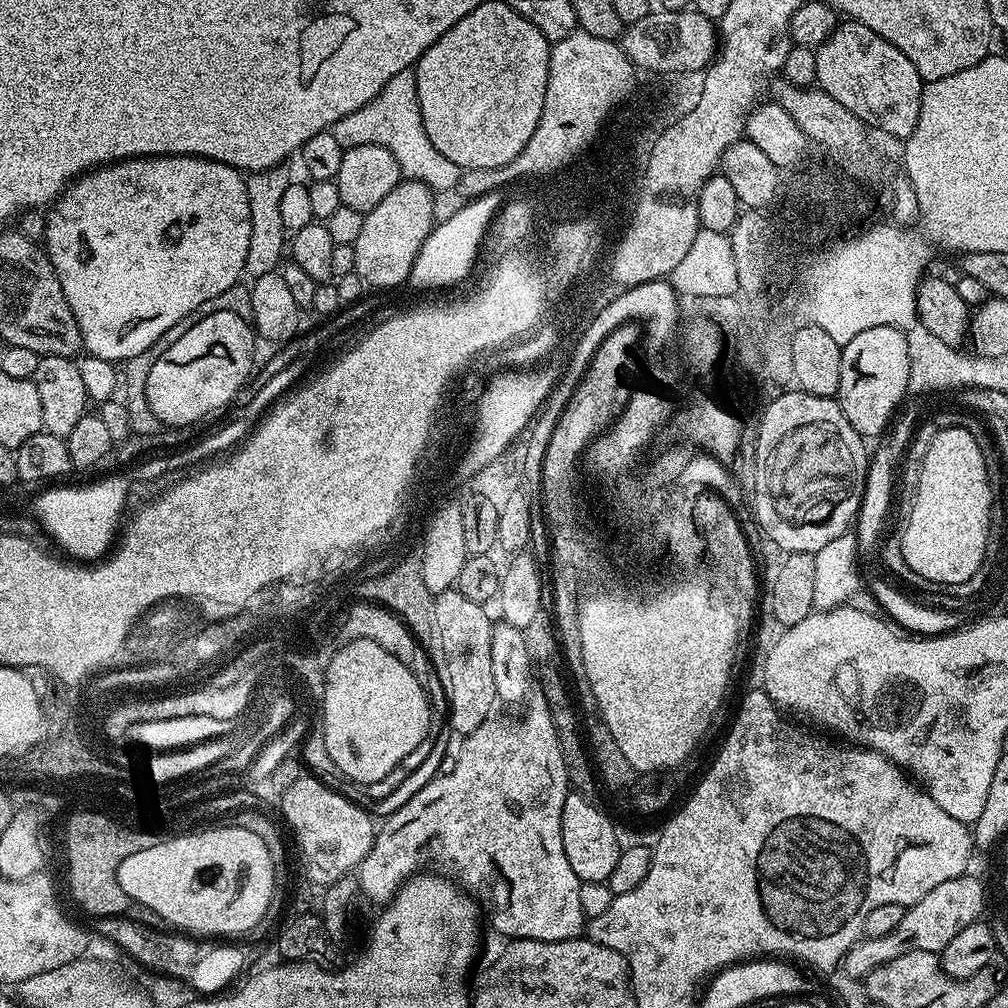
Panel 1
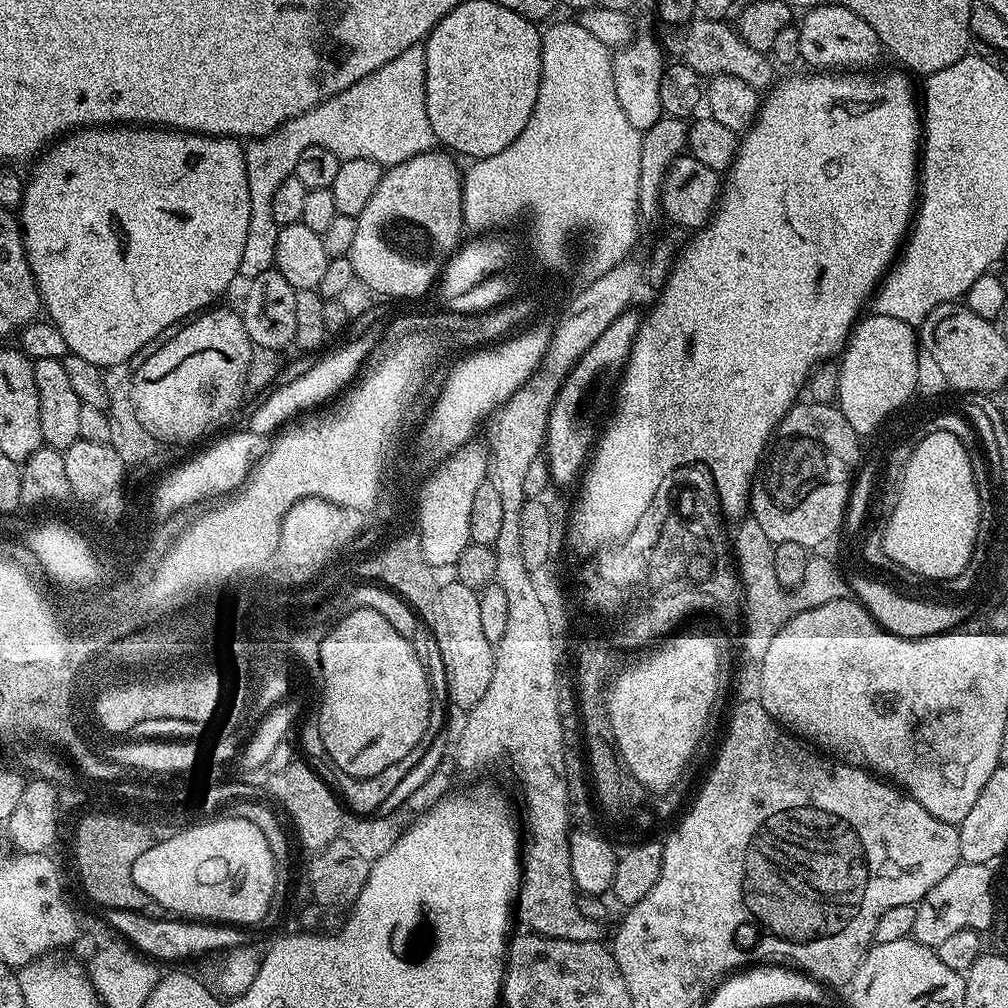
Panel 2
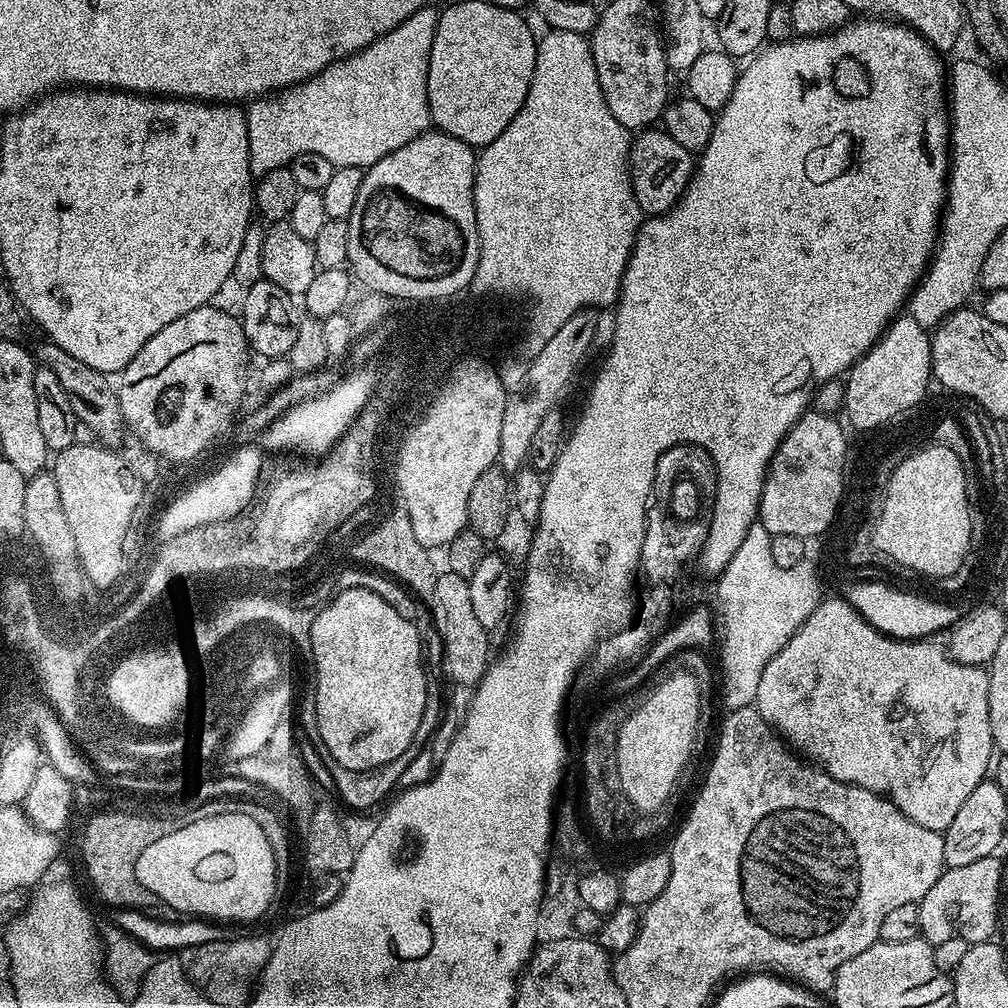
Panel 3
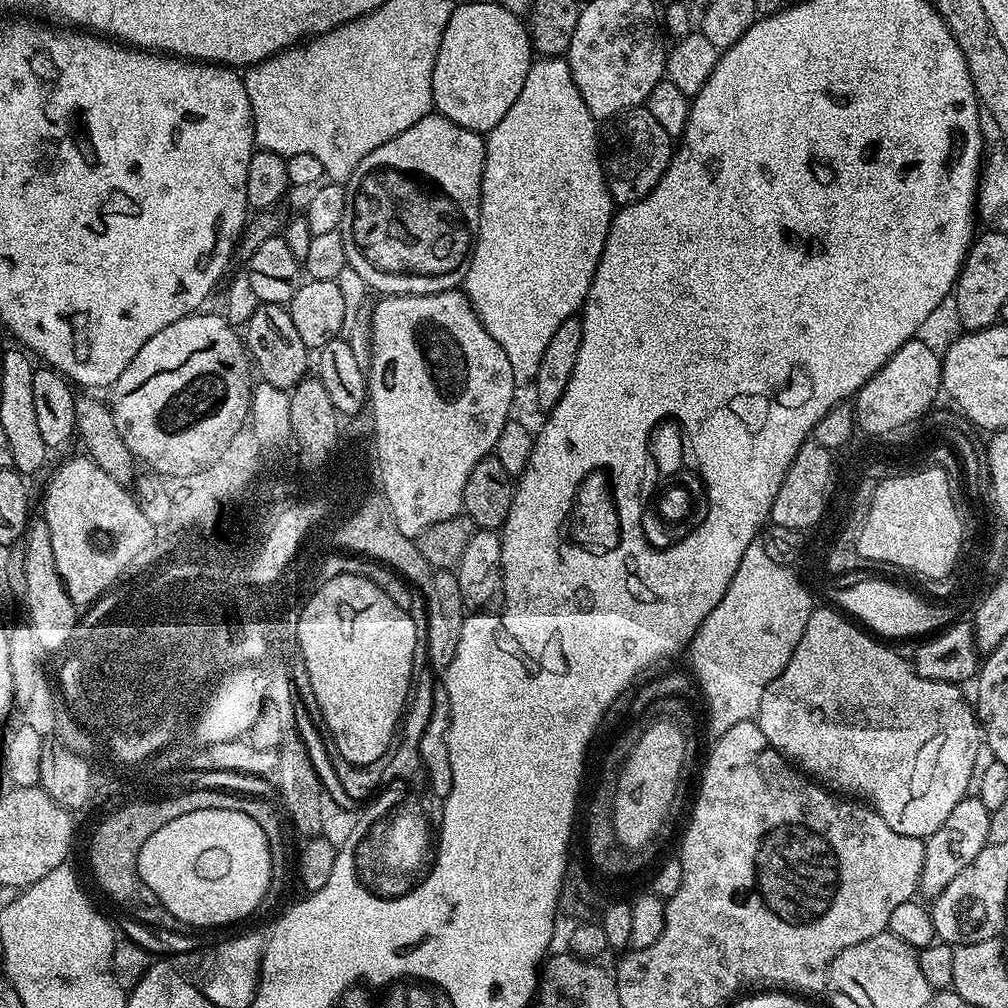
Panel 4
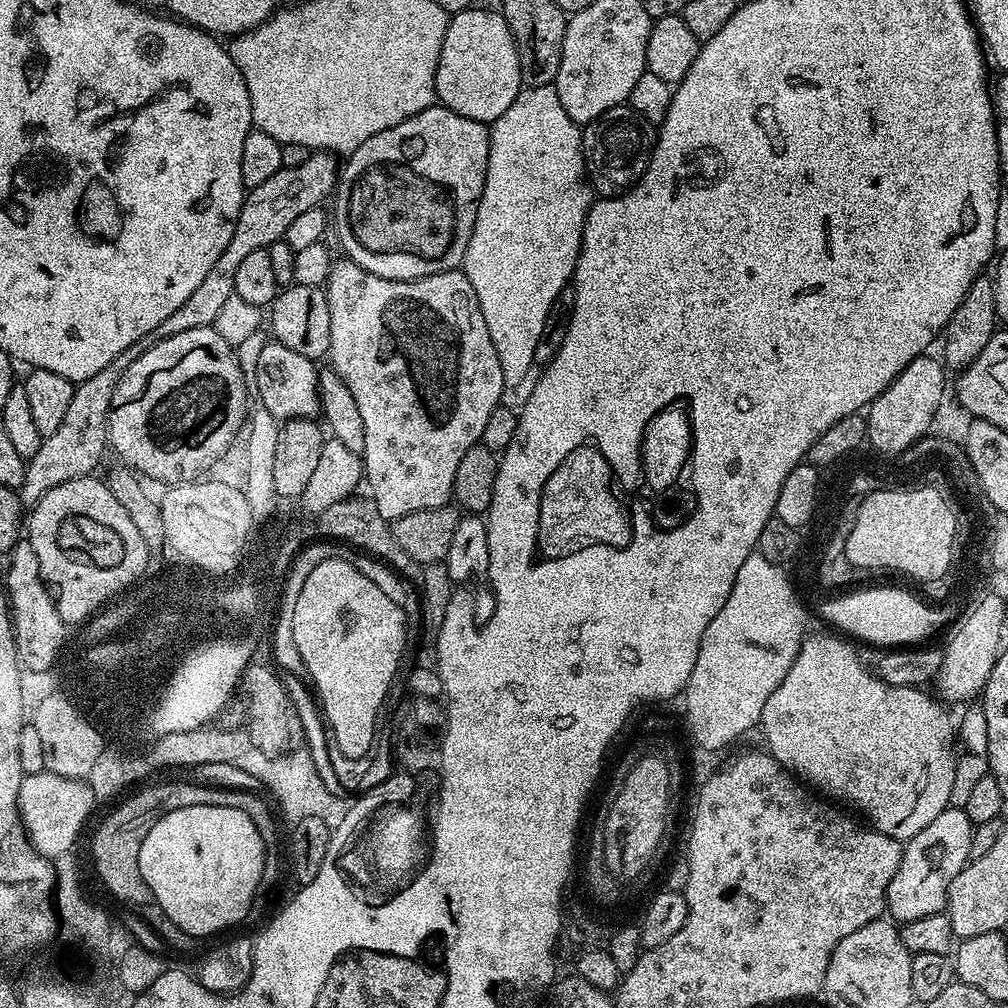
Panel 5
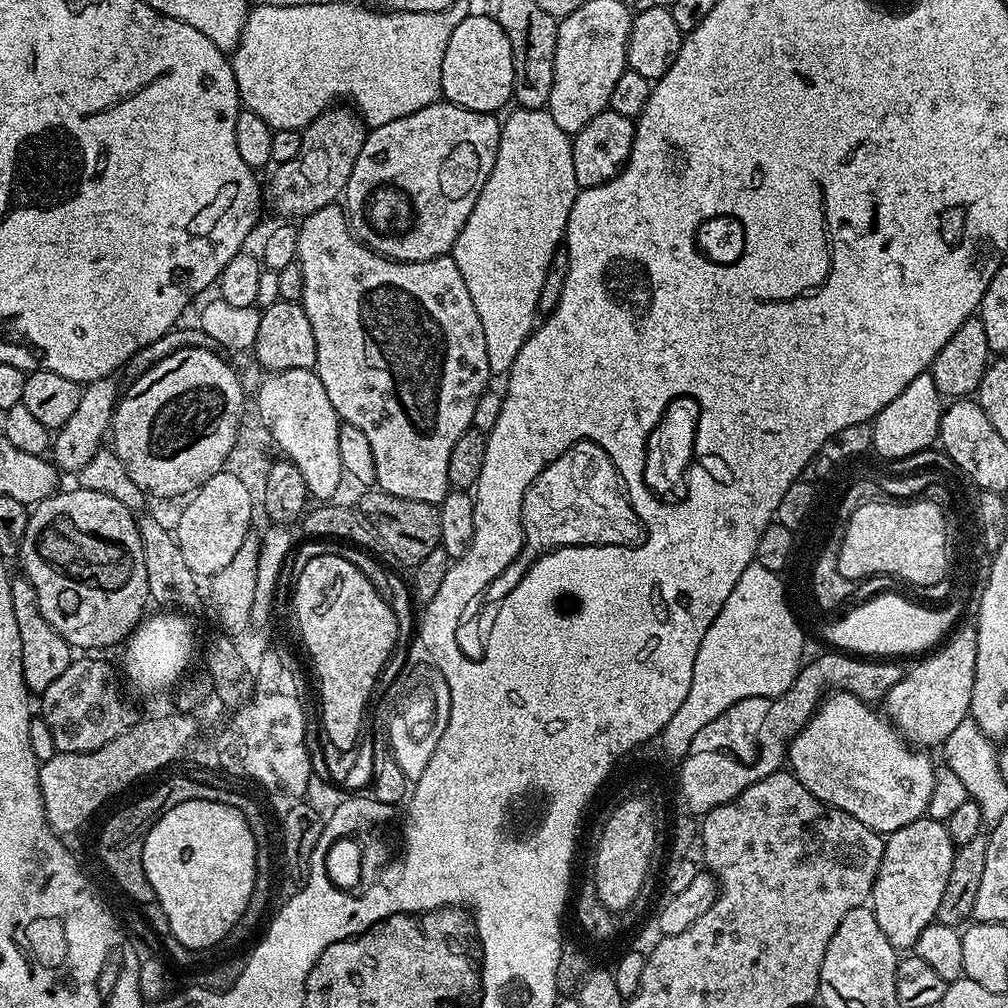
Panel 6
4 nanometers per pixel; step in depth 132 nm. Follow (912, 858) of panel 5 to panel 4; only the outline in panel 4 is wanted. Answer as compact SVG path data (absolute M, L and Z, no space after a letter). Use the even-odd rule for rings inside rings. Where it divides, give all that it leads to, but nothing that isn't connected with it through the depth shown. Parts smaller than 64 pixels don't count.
M975 795L965 796L958 806L954 806L954 814L934 830L934 834L924 840L924 861L920 875L919 891L925 892L928 898L934 898L950 886L950 881L959 874L963 868L970 866L974 858L988 845L988 831L990 830L990 812Z

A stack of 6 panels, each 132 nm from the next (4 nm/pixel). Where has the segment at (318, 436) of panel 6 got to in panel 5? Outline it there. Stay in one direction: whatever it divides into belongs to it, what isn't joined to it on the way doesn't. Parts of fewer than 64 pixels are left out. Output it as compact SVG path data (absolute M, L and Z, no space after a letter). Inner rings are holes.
M275 342L266 344L258 356L254 392L277 422L306 420L320 412L320 377L316 367L313 360L290 350L290 346Z

